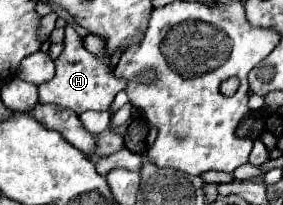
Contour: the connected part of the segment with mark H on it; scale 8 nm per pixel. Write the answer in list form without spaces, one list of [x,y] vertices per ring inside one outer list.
[[[66,24],[64,50],[56,58],[56,76],[50,82],[40,84],[40,102],[42,104],[54,102],[74,110],[76,114],[82,114],[86,110],[108,110],[112,98],[124,88],[126,88],[126,80],[114,76],[110,64],[106,64],[102,58],[94,58],[94,54],[90,54],[84,48],[82,36],[74,30],[74,26]]]

